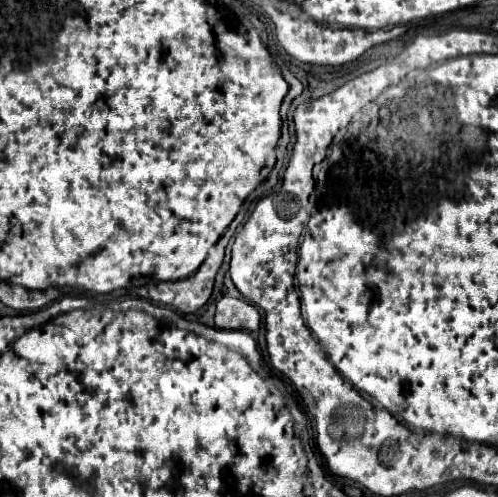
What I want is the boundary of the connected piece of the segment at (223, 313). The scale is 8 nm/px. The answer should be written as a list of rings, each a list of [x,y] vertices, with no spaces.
[[[223,297],[217,303],[215,313],[215,325],[219,329],[239,329],[239,331],[257,331],[259,329],[259,311],[243,301],[243,299],[231,299]]]

